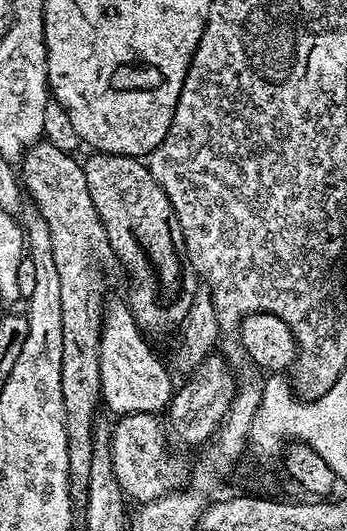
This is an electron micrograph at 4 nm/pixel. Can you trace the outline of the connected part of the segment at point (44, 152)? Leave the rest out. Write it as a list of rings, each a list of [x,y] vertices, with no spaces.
[[[40,141],[28,153],[25,158],[19,163],[19,177],[23,182],[24,190],[31,198],[32,206],[37,208],[38,213],[43,217],[43,221],[47,221],[47,230],[51,233],[51,254],[55,256],[55,266],[59,273],[59,301],[63,301],[63,369],[61,370],[61,380],[63,381],[63,413],[67,421],[67,469],[69,470],[69,492],[73,498],[74,504],[83,505],[87,501],[87,489],[91,481],[91,449],[93,448],[93,425],[99,418],[97,406],[102,406],[103,400],[101,397],[101,382],[99,381],[99,345],[101,344],[101,321],[103,312],[107,306],[107,298],[105,299],[105,275],[101,272],[101,262],[105,258],[110,258],[109,242],[107,241],[107,233],[103,227],[103,221],[99,221],[99,213],[95,213],[95,205],[91,201],[91,193],[87,193],[87,177],[85,176],[84,166],[80,162],[76,163],[73,160],[74,156],[70,152],[63,149],[55,149],[55,145],[49,142]]]

